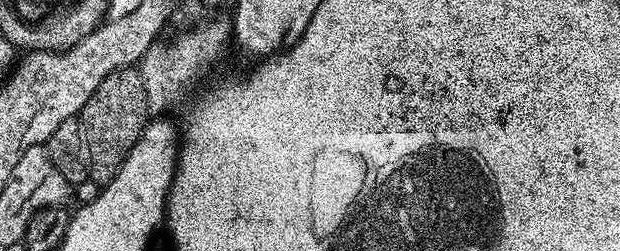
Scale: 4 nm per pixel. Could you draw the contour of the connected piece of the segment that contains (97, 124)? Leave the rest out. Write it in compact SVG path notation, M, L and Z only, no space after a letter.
M135 66L109 72L109 76L105 76L101 84L97 84L93 96L89 96L81 111L85 139L89 146L88 179L104 187L109 185L113 176L117 176L133 144L137 144L148 124L147 110L149 111L149 103L143 76Z

